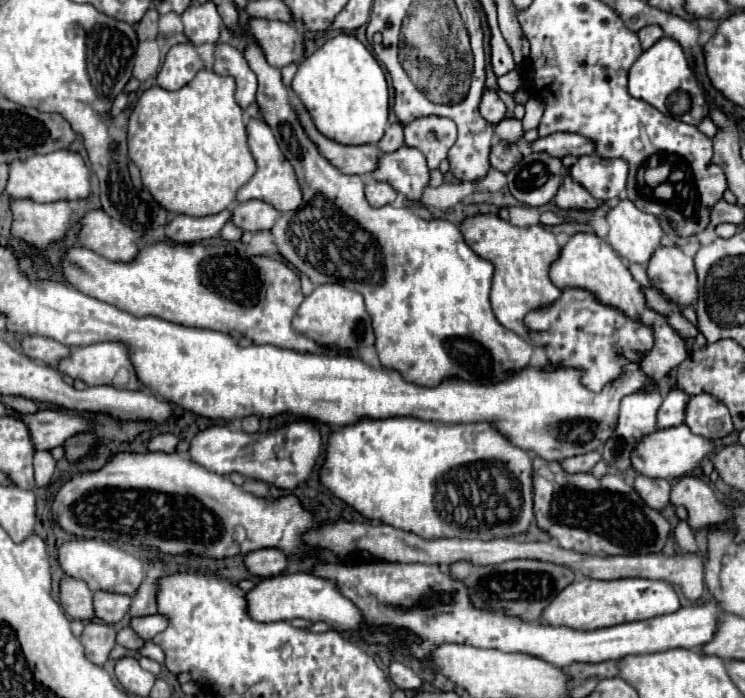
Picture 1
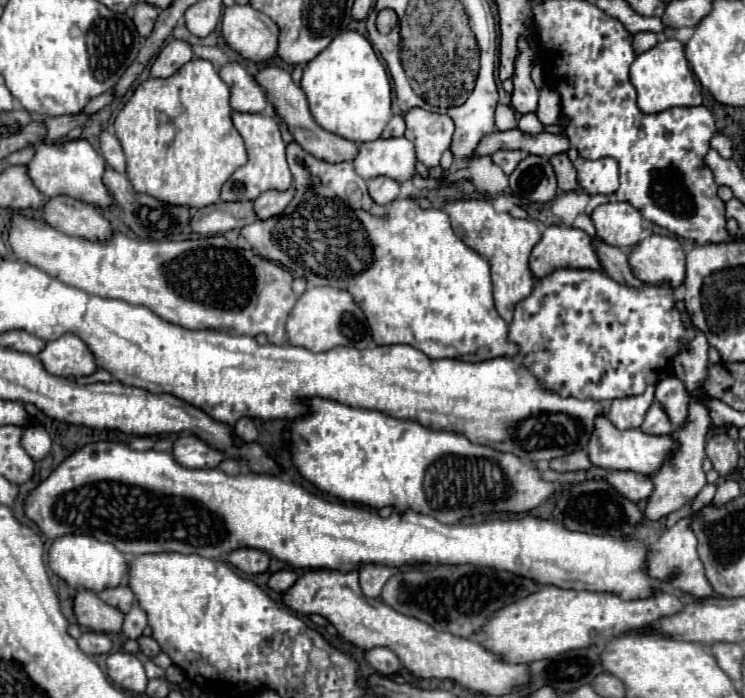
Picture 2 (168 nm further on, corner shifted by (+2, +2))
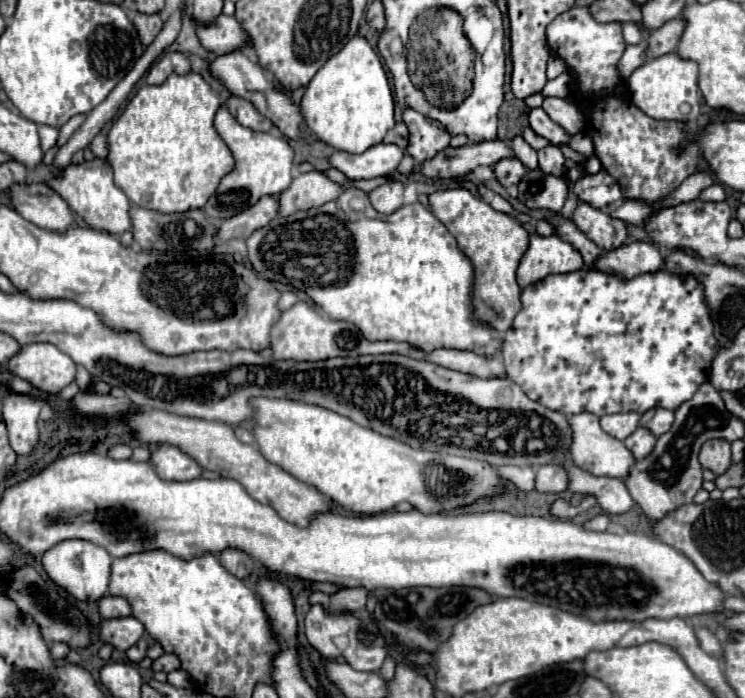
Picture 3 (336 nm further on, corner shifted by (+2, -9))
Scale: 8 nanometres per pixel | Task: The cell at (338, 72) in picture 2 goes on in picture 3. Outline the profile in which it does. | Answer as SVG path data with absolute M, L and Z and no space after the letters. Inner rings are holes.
M354 36L338 54L334 54L310 80L306 86L306 92L302 96L302 114L308 130L318 136L324 144L344 150L344 152L366 152L366 148L372 148L374 144L380 144L390 128L394 128L394 98L392 90L386 78L386 72L380 64L378 54L372 50L372 46L366 42L366 38Z

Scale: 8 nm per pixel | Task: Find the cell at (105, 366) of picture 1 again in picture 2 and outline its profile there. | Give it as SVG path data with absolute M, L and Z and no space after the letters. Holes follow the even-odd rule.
M66 333L54 341L48 341L46 347L38 353L44 369L58 377L80 377L96 371L96 363L88 347L72 333Z

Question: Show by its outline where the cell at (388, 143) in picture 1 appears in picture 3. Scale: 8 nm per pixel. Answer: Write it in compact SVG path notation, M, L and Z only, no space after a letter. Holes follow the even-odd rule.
M398 122L398 124L386 134L384 142L396 144L396 146L400 146L400 148L406 148L406 144L408 144L408 128L406 128L406 124L404 124L404 122Z

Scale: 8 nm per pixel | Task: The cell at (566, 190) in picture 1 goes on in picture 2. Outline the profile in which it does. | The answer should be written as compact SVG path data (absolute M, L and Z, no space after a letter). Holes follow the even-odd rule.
M558 153L550 157L550 163L554 167L554 173L558 177L558 189L560 191L574 191L578 189L578 181L576 181L576 169L570 163L566 153Z

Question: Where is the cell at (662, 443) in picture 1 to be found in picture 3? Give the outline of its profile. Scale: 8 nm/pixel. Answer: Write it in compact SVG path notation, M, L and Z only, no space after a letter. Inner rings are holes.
M588 412L570 416L570 426L574 430L574 442L572 442L570 454L574 456L574 462L582 470L586 470L594 476L610 476L610 478L620 478L620 480L630 476L630 468L636 464L634 454L624 446L624 442L614 440L610 434L602 432L598 416L588 414Z

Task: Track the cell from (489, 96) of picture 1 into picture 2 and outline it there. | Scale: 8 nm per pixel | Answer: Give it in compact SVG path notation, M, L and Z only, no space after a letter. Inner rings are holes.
M498 105L496 107L496 127L500 131L508 131L508 129L514 129L518 123L516 123L516 115L514 115L514 109L508 107L508 105Z

